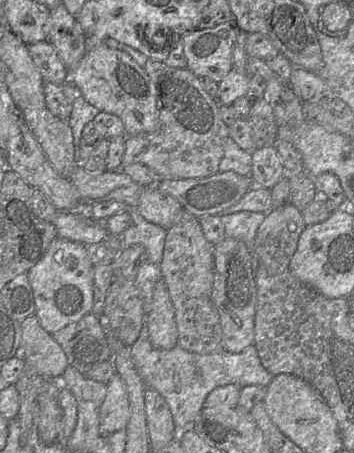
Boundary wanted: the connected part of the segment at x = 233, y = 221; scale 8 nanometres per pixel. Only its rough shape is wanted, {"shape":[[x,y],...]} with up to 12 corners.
{"shape":[[240,211],[219,216],[225,236],[252,251],[266,213]]}

